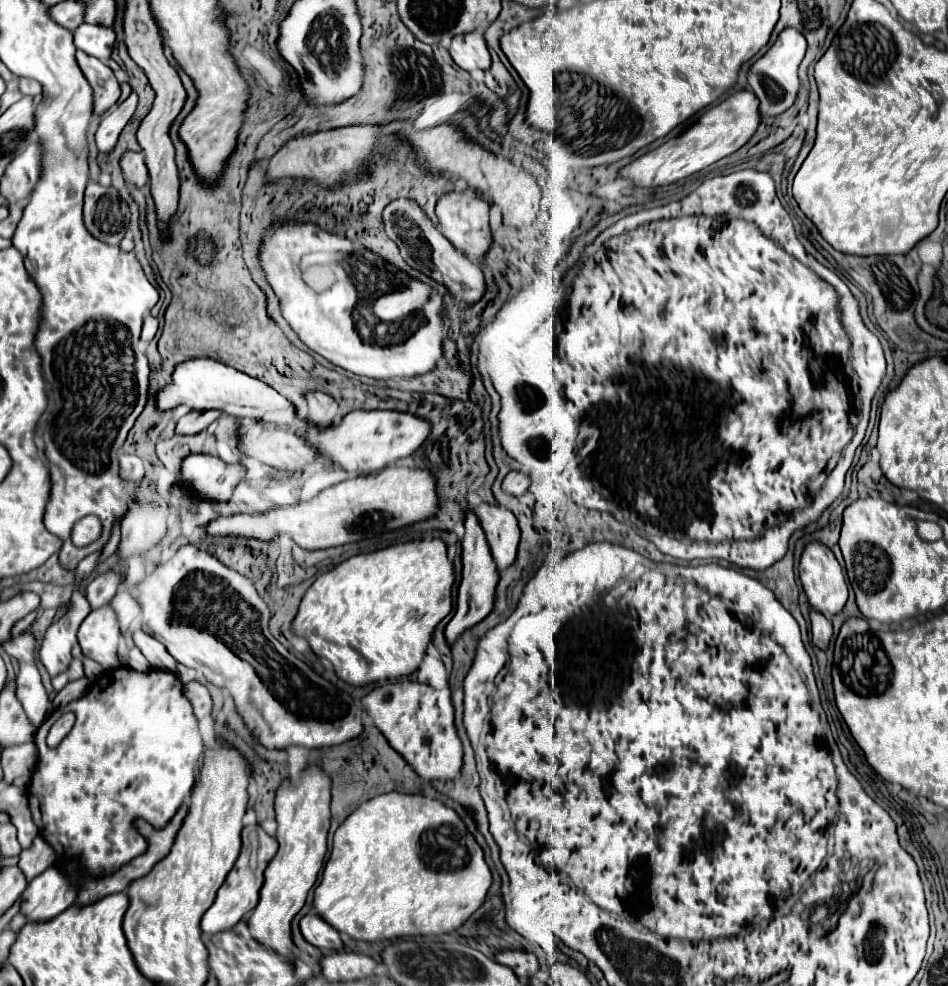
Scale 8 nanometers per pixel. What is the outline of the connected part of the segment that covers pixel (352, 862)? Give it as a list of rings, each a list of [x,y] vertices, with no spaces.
[[[388,792],[360,804],[336,830],[322,882],[314,890],[314,910],[338,932],[354,940],[392,940],[400,936],[434,936],[452,932],[480,908],[492,874],[482,848],[458,814],[438,800],[420,794]]]

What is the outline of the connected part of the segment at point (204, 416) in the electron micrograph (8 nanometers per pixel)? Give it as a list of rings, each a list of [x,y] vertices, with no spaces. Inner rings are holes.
[[[192,410],[176,422],[176,434],[198,434],[220,416],[218,410]]]

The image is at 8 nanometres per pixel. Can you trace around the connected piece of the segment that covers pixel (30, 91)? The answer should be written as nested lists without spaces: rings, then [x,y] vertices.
[[[20,78],[20,92],[26,94],[26,96],[36,96],[36,94],[42,94],[42,86],[34,80]]]

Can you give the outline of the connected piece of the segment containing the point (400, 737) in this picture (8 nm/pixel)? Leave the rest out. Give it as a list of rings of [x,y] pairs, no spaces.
[[[388,682],[374,688],[364,700],[364,710],[372,716],[376,728],[386,736],[390,746],[412,766],[426,782],[458,780],[462,772],[462,742],[454,724],[454,704],[448,688],[434,690],[420,682]]]

